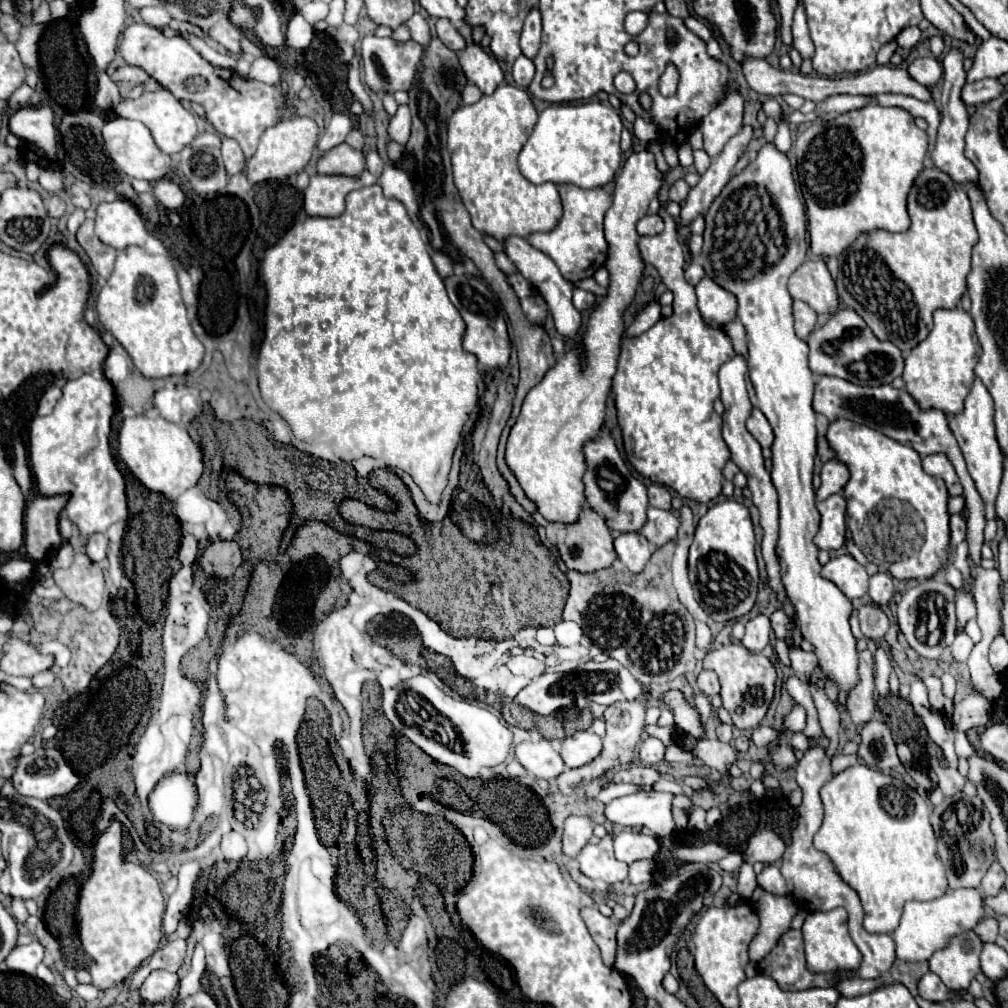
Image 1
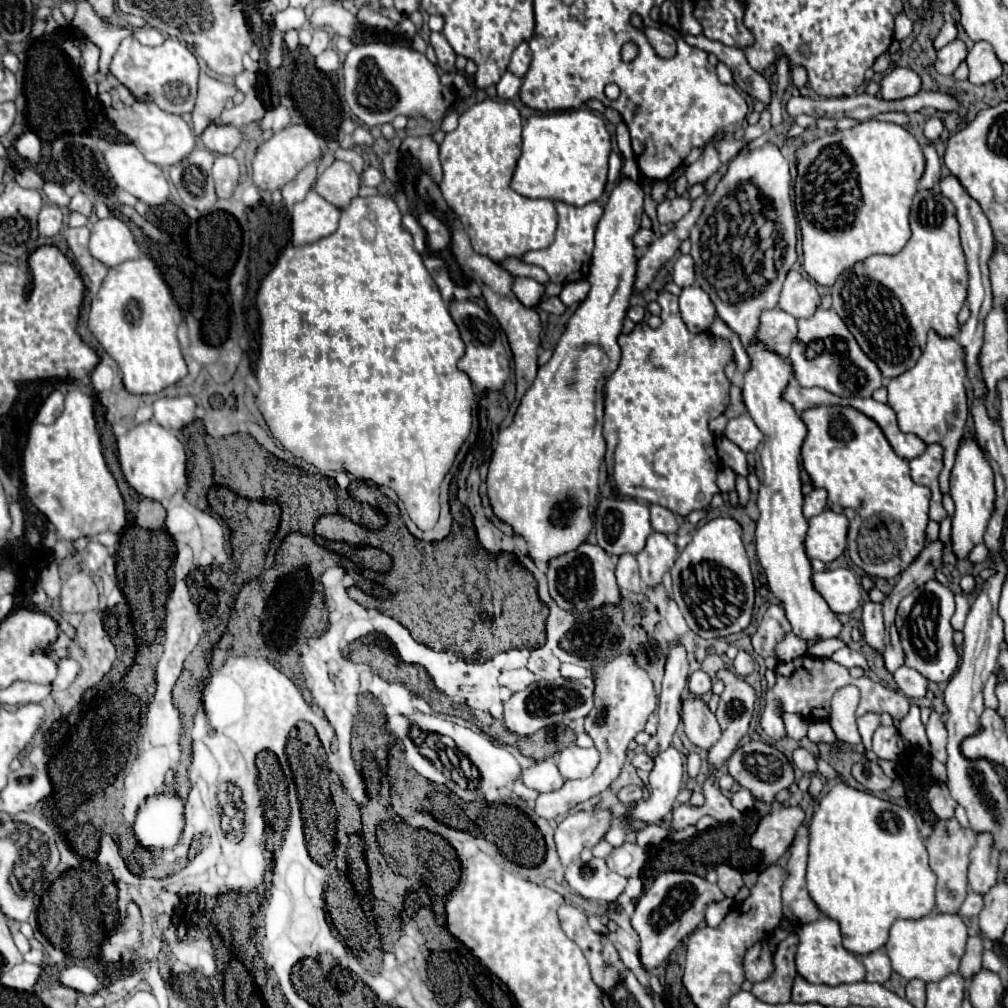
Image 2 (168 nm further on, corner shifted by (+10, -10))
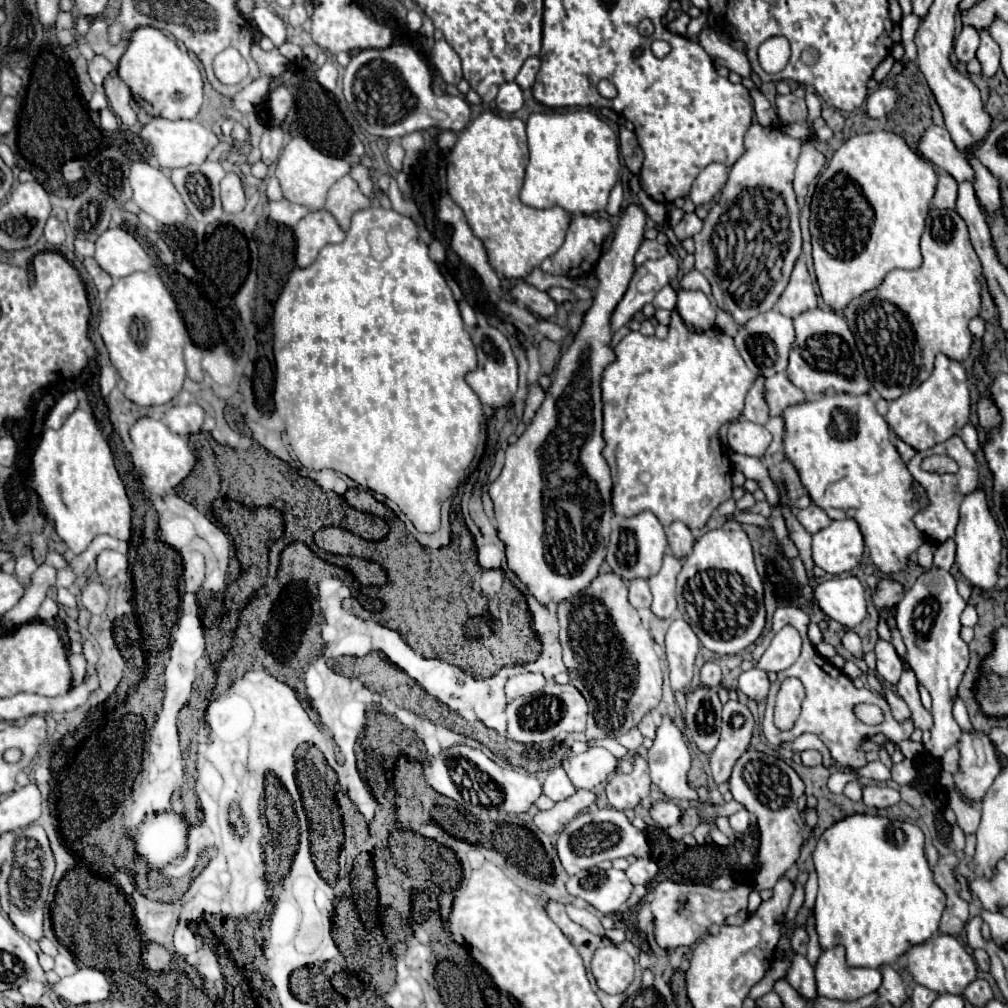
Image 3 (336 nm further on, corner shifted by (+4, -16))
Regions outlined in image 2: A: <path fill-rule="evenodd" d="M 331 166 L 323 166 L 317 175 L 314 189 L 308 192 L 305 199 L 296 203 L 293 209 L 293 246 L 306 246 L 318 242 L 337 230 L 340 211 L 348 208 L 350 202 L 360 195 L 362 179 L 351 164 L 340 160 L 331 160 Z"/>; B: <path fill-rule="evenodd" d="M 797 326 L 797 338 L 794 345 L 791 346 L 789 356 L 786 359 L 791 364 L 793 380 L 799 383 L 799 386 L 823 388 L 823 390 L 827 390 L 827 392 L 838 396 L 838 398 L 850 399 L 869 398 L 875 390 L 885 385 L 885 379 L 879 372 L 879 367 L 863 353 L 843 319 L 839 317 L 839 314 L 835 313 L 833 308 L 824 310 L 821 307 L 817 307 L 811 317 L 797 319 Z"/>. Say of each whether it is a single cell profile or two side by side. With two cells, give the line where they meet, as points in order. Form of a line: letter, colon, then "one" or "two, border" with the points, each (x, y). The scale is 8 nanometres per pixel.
A: two, border (314, 188), (327, 200), (339, 211)
B: one

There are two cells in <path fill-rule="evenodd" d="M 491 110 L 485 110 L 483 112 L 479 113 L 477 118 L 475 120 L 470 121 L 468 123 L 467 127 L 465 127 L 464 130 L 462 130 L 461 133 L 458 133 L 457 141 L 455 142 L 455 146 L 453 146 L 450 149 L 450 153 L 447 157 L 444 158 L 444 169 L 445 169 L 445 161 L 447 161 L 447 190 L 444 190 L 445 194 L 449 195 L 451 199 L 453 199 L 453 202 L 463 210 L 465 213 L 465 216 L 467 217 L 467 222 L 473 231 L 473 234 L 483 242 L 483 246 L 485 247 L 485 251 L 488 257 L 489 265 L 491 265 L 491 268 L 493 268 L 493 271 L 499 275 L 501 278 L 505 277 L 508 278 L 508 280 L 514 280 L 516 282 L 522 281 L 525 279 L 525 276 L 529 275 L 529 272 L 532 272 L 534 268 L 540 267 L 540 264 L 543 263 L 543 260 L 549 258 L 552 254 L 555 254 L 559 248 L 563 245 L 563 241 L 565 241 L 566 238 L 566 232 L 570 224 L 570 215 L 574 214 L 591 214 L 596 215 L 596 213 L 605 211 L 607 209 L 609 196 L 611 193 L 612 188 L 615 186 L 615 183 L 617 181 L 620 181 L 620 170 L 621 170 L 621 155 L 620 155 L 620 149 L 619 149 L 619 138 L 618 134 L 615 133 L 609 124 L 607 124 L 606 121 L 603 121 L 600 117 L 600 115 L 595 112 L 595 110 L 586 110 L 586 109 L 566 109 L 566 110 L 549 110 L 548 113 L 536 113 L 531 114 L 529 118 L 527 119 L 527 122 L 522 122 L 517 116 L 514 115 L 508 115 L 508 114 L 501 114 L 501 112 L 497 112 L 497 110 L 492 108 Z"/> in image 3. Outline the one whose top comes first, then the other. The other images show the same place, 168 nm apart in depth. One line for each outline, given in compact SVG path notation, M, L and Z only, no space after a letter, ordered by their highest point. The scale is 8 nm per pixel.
M493 108L492 111L481 110L477 118L470 121L467 127L458 133L455 146L444 158L444 169L445 161L447 161L447 190L444 192L463 210L473 234L483 242L493 271L501 278L505 277L518 282L524 280L529 272L540 267L543 260L561 248L570 224L570 215L559 206L537 209L521 202L520 191L529 160L526 123L517 116L501 114Z
M566 109L566 110L549 110L548 113L536 113L531 114L526 122L526 136L528 139L529 160L525 170L525 177L523 187L520 191L520 199L523 204L531 206L531 208L546 209L553 208L553 206L559 206L563 210L567 211L569 215L574 214L591 214L605 211L607 209L609 196L612 188L617 181L620 181L621 170L621 155L619 149L618 134L615 133L606 121L603 121L600 115L595 110L586 109Z

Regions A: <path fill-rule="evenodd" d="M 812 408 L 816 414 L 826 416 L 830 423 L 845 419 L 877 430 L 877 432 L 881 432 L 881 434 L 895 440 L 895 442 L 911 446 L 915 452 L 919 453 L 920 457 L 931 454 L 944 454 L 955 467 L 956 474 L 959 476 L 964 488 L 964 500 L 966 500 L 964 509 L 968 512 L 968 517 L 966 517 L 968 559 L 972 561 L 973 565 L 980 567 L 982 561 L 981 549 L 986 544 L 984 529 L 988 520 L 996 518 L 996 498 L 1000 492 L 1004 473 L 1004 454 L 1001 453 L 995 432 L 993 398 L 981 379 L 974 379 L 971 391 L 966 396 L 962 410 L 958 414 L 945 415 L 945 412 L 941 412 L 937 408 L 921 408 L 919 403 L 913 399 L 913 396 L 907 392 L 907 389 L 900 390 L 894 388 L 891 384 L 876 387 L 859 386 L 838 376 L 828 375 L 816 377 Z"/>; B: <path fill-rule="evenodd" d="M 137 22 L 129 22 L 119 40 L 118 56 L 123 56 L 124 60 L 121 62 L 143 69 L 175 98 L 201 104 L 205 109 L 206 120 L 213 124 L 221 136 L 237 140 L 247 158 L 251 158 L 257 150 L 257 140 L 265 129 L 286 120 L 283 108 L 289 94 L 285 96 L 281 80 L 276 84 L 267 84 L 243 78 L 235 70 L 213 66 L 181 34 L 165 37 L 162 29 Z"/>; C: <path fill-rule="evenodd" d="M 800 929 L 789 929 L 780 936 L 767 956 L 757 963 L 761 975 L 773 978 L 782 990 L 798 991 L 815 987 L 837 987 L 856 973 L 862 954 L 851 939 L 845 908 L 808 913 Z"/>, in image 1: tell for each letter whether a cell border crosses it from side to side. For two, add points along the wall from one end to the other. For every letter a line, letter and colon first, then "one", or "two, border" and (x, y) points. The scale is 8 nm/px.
A: two, border (946, 415), (948, 428), (984, 502), (984, 517), (987, 520)
B: one
C: two, border (802, 930), (805, 963), (812, 971), (830, 971), (845, 968), (850, 969), (854, 973)

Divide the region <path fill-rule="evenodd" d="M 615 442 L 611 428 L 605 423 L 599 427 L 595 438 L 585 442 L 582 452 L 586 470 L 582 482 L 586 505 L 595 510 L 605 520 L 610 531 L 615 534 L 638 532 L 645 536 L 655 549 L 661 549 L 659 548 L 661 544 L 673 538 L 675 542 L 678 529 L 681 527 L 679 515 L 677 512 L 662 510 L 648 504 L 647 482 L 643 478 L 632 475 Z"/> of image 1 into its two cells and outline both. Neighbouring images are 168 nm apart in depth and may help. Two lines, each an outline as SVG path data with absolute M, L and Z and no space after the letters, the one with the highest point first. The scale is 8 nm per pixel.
M607 424L599 427L597 435L586 441L582 449L586 470L583 475L586 505L595 510L607 523L607 527L615 534L622 532L638 532L647 521L648 506L647 482L636 478L623 461L615 444L613 432Z
M648 506L646 515L647 521L645 521L644 527L638 531L638 534L645 536L655 549L661 549L659 548L661 544L665 544L673 538L674 542L677 540L678 529L681 527L677 512Z

